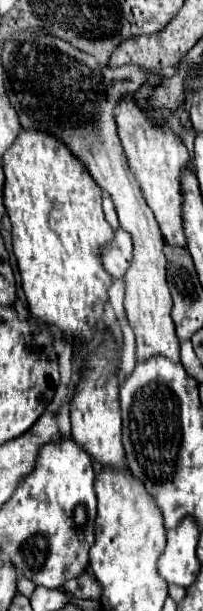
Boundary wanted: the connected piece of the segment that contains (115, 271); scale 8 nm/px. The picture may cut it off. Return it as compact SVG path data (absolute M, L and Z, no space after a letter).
M117 229L115 237L107 245L107 249L103 249L105 271L113 279L123 279L125 273L127 273L127 269L131 267L131 259L133 259L131 235L127 235L123 229Z

